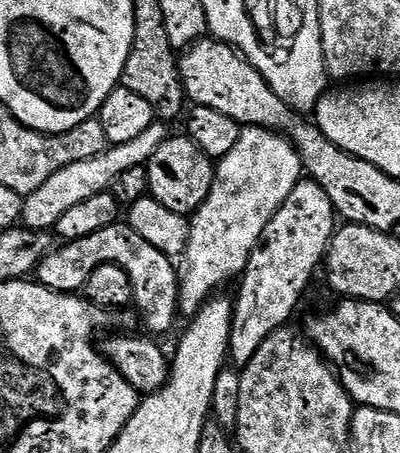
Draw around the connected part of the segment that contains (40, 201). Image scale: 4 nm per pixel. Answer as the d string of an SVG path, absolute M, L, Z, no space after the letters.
M157 121L149 125L149 129L145 129L145 133L139 134L134 141L125 141L125 145L108 146L97 157L89 157L89 161L77 161L73 165L67 165L65 169L59 169L53 177L49 177L49 181L45 181L45 185L41 185L41 189L24 198L22 226L28 231L50 232L57 221L61 221L62 215L73 209L73 205L86 201L89 197L97 197L97 193L102 191L110 191L119 174L147 164L168 137L168 124Z

